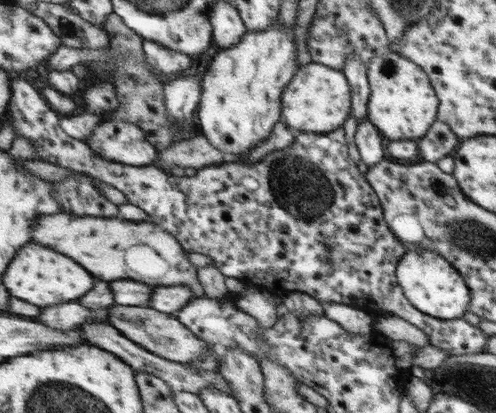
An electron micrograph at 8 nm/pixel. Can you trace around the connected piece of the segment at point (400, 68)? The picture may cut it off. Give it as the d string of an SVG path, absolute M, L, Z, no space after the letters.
M398 52L388 53L369 60L366 65L366 80L368 81L369 95L366 109L366 118L375 123L375 128L382 138L389 141L403 139L417 140L436 121L439 111L439 98L432 88L428 74L416 64L409 61Z

